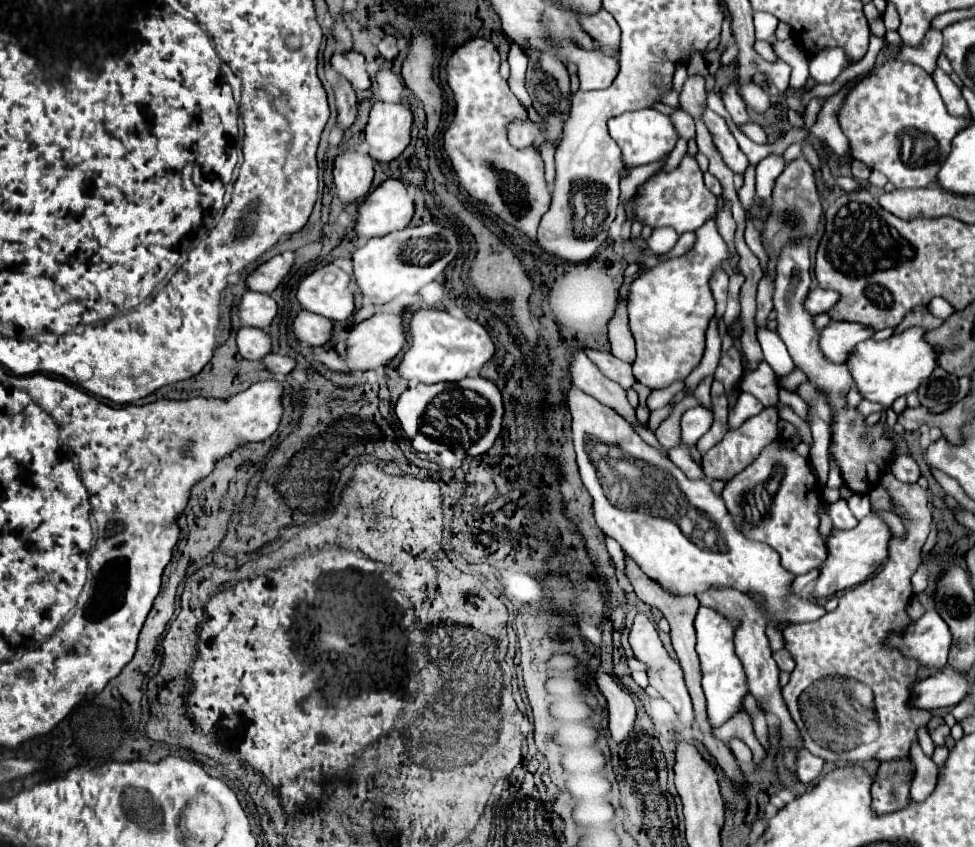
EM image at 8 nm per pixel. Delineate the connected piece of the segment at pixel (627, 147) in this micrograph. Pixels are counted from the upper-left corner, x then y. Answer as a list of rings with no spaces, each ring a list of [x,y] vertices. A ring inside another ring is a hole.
[[[642,109],[642,111],[632,111],[612,117],[608,121],[608,135],[618,143],[622,151],[622,163],[626,169],[634,169],[640,165],[666,159],[678,141],[678,131],[672,125],[672,119],[656,109]]]

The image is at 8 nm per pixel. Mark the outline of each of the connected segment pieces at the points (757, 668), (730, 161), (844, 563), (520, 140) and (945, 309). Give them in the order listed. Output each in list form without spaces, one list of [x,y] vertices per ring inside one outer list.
[[[708,589],[708,593],[700,593],[698,601],[706,607],[716,609],[722,617],[728,617],[730,621],[738,621],[738,627],[734,631],[734,647],[736,647],[736,655],[742,661],[742,667],[746,671],[746,679],[748,679],[748,687],[750,693],[762,703],[762,707],[774,715],[780,717],[780,733],[782,733],[782,747],[784,747],[784,765],[796,773],[796,739],[798,739],[798,729],[788,713],[788,707],[782,699],[780,693],[780,685],[778,685],[778,667],[776,661],[772,659],[772,651],[768,645],[768,637],[764,633],[766,629],[766,615],[764,611],[744,593],[734,591],[734,589]]]
[[[706,109],[704,111],[704,123],[710,129],[710,135],[714,139],[714,145],[718,149],[718,153],[722,155],[722,161],[734,171],[734,173],[744,173],[748,167],[748,159],[746,155],[740,151],[734,135],[730,133],[724,117],[716,115],[714,111]]]
[[[874,511],[868,513],[858,527],[850,529],[850,531],[840,531],[834,529],[832,535],[828,537],[828,547],[830,547],[830,555],[822,565],[820,577],[816,579],[816,587],[812,591],[814,599],[824,599],[830,597],[838,591],[850,589],[862,581],[866,581],[870,575],[874,575],[878,571],[878,567],[886,561],[888,557],[888,541],[890,541],[890,527],[888,523],[884,523]]]
[[[516,121],[508,129],[508,137],[510,137],[510,143],[514,147],[528,147],[528,145],[540,147],[542,141],[544,141],[544,135],[542,135],[540,127],[532,121],[524,121],[524,123]]]
[[[934,297],[934,299],[930,301],[930,311],[932,311],[936,317],[946,319],[946,317],[952,315],[955,310],[946,299],[942,299],[942,297]]]

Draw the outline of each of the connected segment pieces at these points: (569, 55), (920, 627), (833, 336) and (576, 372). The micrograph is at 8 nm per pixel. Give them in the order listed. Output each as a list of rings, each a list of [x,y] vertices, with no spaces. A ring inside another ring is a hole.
[[[566,45],[566,59],[572,59],[578,67],[578,79],[582,91],[606,89],[618,75],[618,61],[600,55],[598,51],[578,51],[574,45]]]
[[[930,609],[918,621],[914,621],[914,625],[910,625],[902,637],[894,633],[888,641],[890,647],[896,647],[906,657],[918,659],[920,665],[942,669],[948,659],[952,635],[944,619]]]
[[[830,323],[820,331],[820,349],[834,363],[846,363],[854,347],[870,339],[876,331],[858,323]]]
[[[574,351],[574,357],[572,357],[572,369],[570,369],[570,375],[572,375],[572,383],[582,389],[586,395],[592,395],[594,399],[598,399],[602,405],[614,409],[618,415],[622,415],[630,425],[636,425],[636,427],[648,427],[642,425],[638,419],[636,419],[636,413],[634,413],[634,407],[628,403],[626,399],[626,391],[610,381],[608,377],[604,377],[600,373],[600,369],[582,353],[582,351]]]

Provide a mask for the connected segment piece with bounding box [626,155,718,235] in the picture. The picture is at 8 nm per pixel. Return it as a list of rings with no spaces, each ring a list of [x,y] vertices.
[[[684,155],[678,169],[674,169],[672,173],[656,173],[654,177],[650,177],[650,181],[640,185],[638,195],[628,203],[626,211],[628,215],[634,211],[636,221],[644,221],[644,225],[650,227],[668,225],[682,235],[686,231],[698,231],[706,221],[710,221],[718,211],[718,199],[704,185],[702,171],[696,159]]]

